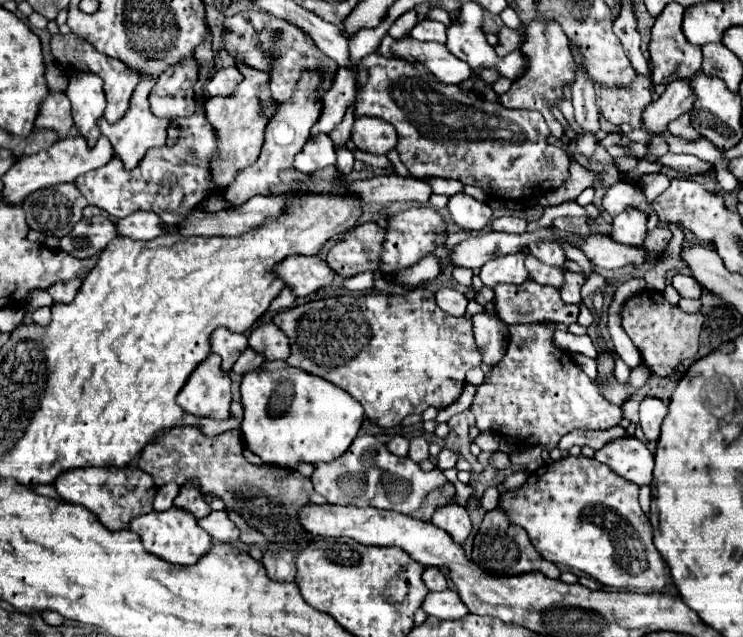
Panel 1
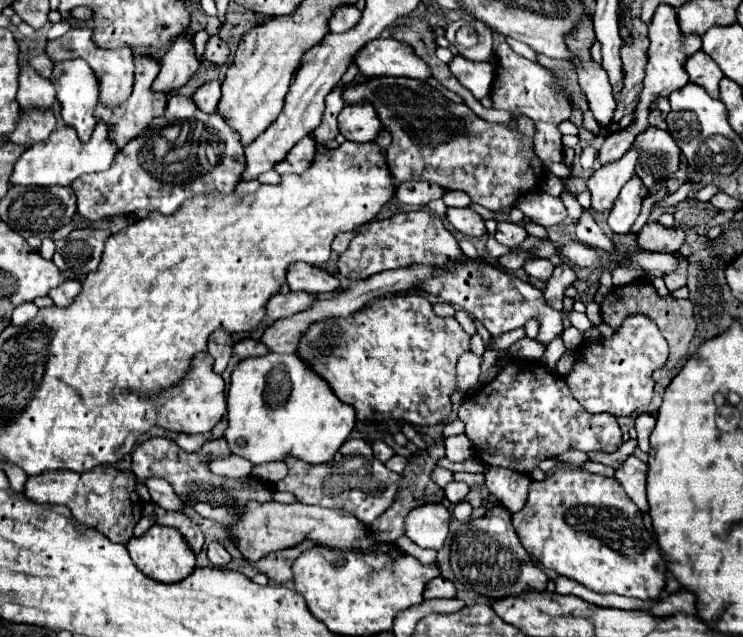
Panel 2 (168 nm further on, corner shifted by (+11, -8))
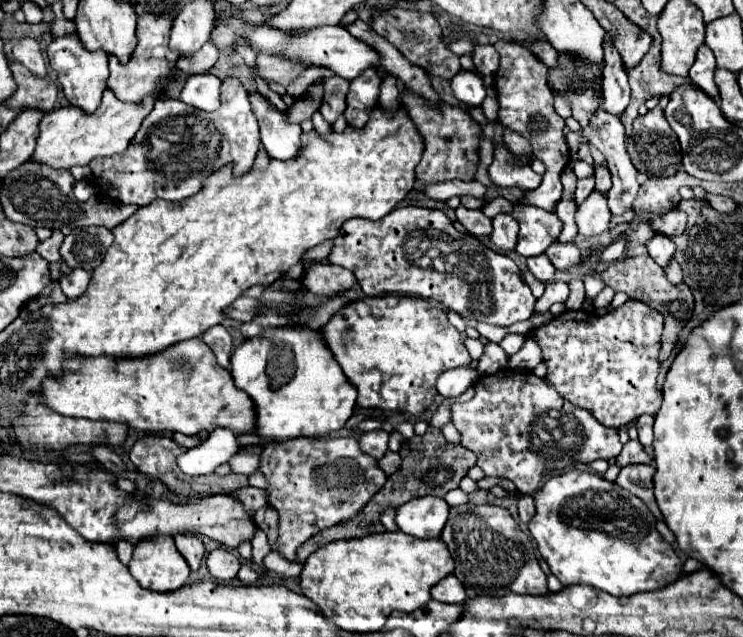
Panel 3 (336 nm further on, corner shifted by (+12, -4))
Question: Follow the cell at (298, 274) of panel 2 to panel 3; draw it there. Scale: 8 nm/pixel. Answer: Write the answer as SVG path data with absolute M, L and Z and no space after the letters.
M314 263L310 269L306 269L304 275L304 287L316 295L330 297L342 291L348 291L356 285L356 277L352 271L346 271L344 267L330 265L330 263Z

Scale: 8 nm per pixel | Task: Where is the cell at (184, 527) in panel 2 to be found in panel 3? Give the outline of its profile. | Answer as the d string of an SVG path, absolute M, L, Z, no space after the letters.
M176 535L174 541L176 541L178 551L184 555L186 563L190 565L190 569L198 571L202 559L204 559L204 553L206 553L204 543L198 537L194 537L194 535Z

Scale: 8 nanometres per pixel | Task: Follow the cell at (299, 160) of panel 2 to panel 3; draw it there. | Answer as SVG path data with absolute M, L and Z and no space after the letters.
M256 89L248 93L252 111L260 123L260 133L262 133L262 143L268 151L270 157L286 161L294 157L300 151L300 135L302 129L300 125L292 125L282 119L282 111L276 111L264 95L260 95Z

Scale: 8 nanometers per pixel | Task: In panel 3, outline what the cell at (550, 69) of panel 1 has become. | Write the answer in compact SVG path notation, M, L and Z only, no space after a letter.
M496 41L494 49L500 53L500 71L496 73L496 81L494 81L498 103L500 103L498 121L510 131L528 139L532 145L534 157L546 165L546 173L542 177L540 187L534 191L528 191L528 199L522 199L520 203L554 211L556 209L554 203L562 197L560 173L570 163L570 149L562 133L564 119L558 117L558 113L554 111L554 95L546 85L548 67L538 57L534 57L526 47L512 41Z

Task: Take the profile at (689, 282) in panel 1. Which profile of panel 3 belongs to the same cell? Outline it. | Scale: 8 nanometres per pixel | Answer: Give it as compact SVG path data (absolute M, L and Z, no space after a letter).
M654 235L648 243L646 243L646 249L648 249L648 255L660 265L660 267L666 267L670 263L670 259L674 257L674 249L676 245L670 241L670 237L666 235Z

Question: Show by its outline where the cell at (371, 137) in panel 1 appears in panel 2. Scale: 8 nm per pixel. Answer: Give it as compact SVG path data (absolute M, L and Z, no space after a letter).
M361 103L361 107L343 107L339 115L339 131L347 141L371 143L377 139L381 129L377 113L369 103Z

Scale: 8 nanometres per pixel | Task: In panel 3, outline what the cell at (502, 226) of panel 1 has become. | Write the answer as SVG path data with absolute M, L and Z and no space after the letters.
M498 213L492 219L492 223L494 223L494 231L490 235L492 243L498 249L502 249L502 251L514 249L516 243L518 243L518 227L516 227L516 221L510 215L506 215L506 213Z

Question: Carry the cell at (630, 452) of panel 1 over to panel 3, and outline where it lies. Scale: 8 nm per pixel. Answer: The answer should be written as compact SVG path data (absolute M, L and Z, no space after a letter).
M628 465L620 471L616 483L622 489L630 491L632 495L640 497L650 507L650 511L660 521L664 521L664 515L660 513L660 509L656 505L656 499L654 499L654 481L652 481L654 473L656 473L656 467L652 467L652 465Z

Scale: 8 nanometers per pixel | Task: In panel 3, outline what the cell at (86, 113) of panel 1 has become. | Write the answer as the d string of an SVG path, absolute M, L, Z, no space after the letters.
M76 31L70 35L56 37L48 45L48 61L50 61L50 67L54 69L54 73L58 75L58 83L62 85L66 99L72 105L84 109L86 113L94 113L100 103L106 79L108 79L108 55L104 51L88 51L80 43L82 41L78 39Z

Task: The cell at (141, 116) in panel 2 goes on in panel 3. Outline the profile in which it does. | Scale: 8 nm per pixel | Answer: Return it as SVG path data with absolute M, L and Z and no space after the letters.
M144 13L138 17L138 45L130 55L128 63L120 63L116 55L110 55L110 77L108 87L116 93L120 101L132 101L138 103L148 95L158 95L162 87L168 85L170 79L174 79L176 73L176 51L170 49L170 29L172 29L172 15L162 13Z

